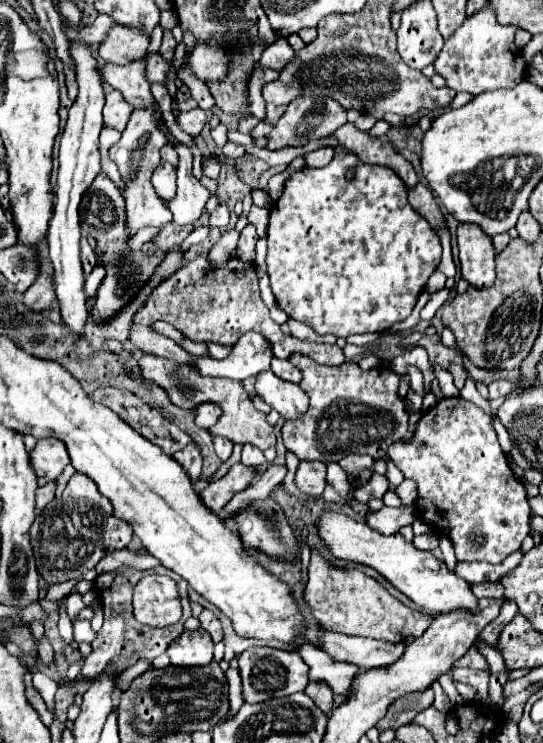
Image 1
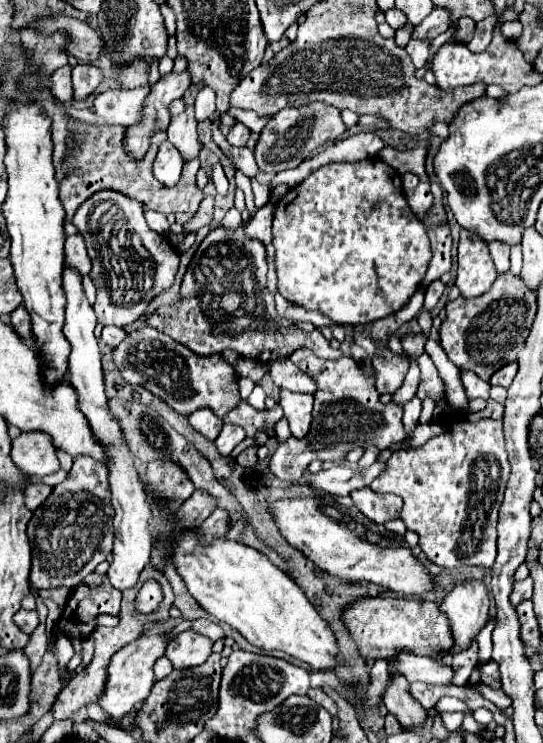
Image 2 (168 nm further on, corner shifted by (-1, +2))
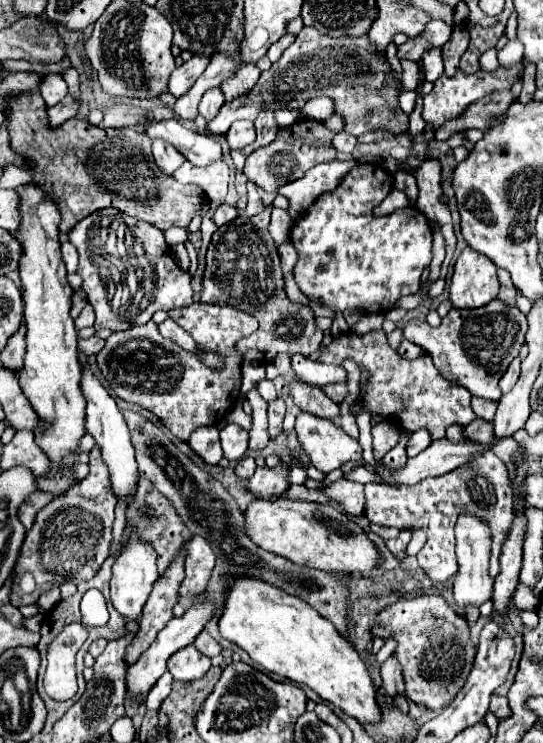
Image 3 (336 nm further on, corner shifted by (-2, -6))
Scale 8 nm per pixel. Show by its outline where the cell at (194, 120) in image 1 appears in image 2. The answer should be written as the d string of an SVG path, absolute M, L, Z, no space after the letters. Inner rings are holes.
M205 87L195 99L195 117L197 121L205 121L211 119L213 113L215 113L215 91Z

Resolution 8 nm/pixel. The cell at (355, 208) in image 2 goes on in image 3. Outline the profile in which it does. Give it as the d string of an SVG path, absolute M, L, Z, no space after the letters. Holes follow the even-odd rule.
M356 165L344 175L338 189L320 195L290 227L288 239L292 241L298 261L294 265L294 279L302 295L328 307L330 311L356 309L370 313L388 313L400 297L412 295L420 289L420 277L424 267L432 261L432 231L428 219L416 209L396 209L394 213L376 219L372 209L392 191L392 175L380 165Z

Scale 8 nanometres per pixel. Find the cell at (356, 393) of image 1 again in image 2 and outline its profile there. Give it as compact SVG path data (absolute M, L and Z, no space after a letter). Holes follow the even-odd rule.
M297 349L289 357L299 369L303 369L315 383L319 385L319 393L315 393L315 409L317 415L311 425L311 433L303 439L289 437L285 443L277 447L271 455L269 471L281 481L293 483L307 471L307 465L315 459L319 461L335 461L343 459L345 453L353 447L369 447L377 445L379 449L387 449L391 443L399 445L405 439L401 415L401 405L383 405L379 401L379 393L375 393L375 379L367 377L351 357L339 357L333 361L319 359L307 349Z

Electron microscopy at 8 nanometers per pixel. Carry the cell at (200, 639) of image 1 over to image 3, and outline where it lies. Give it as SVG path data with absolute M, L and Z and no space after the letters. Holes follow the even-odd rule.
M194 645L180 649L168 659L168 671L176 681L196 681L210 669L210 657L204 657Z

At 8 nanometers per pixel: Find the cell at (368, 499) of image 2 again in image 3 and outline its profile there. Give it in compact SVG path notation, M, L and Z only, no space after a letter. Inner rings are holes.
M338 479L330 485L326 485L326 495L330 499L338 501L342 505L342 509L346 511L346 515L364 515L366 497L364 497L364 489L360 483Z

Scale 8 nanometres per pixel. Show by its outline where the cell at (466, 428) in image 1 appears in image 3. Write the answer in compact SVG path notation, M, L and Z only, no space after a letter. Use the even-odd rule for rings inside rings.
M490 449L478 451L466 465L440 475L438 479L426 479L412 487L388 487L388 485L366 485L366 517L372 523L398 527L406 531L422 529L428 537L426 545L418 551L416 559L420 567L432 581L450 579L456 569L456 539L454 525L460 515L480 517L490 527L492 533L492 553L490 553L490 577L498 575L498 555L508 533L508 525L512 521L514 495L508 481L508 467L502 459L498 459Z

